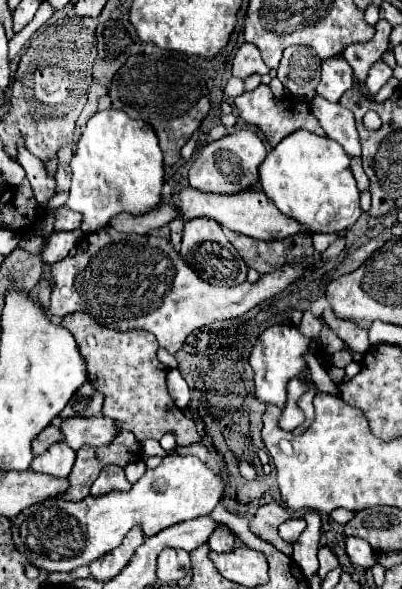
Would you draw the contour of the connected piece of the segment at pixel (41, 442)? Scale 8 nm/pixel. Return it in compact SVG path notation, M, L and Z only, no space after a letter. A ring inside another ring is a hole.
M48 425L46 429L42 429L42 431L34 437L34 441L32 441L32 453L34 453L34 455L40 455L40 453L44 453L52 443L58 443L58 441L62 441L60 429L54 427L54 425Z

